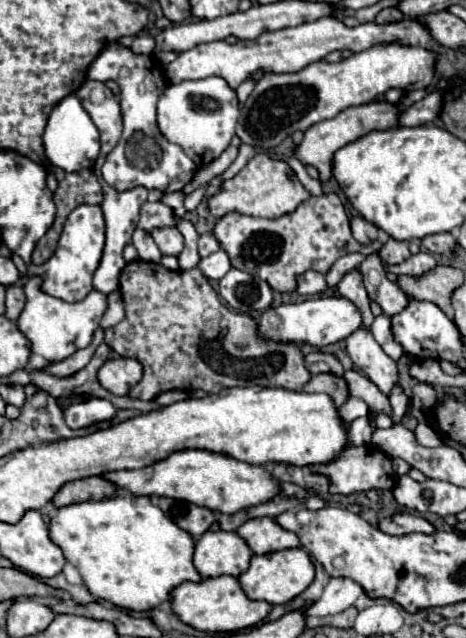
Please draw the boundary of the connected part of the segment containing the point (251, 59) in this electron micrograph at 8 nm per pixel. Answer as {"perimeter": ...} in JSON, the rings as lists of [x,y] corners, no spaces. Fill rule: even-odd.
{"perimeter":[[[336,16],[320,18],[318,22],[304,22],[302,26],[286,28],[286,30],[274,30],[260,34],[256,40],[238,40],[236,44],[228,42],[210,42],[210,44],[198,44],[188,52],[178,54],[178,58],[166,66],[166,78],[172,84],[184,82],[184,80],[200,80],[208,76],[220,76],[228,82],[230,88],[238,88],[244,80],[252,78],[252,74],[258,72],[298,72],[304,70],[308,64],[322,60],[326,54],[334,50],[352,50],[362,52],[368,50],[374,44],[386,44],[392,40],[400,40],[404,44],[420,44],[424,48],[434,48],[434,40],[428,34],[428,30],[414,20],[402,20],[392,22],[386,26],[378,24],[360,24],[356,28],[344,26]]]}

